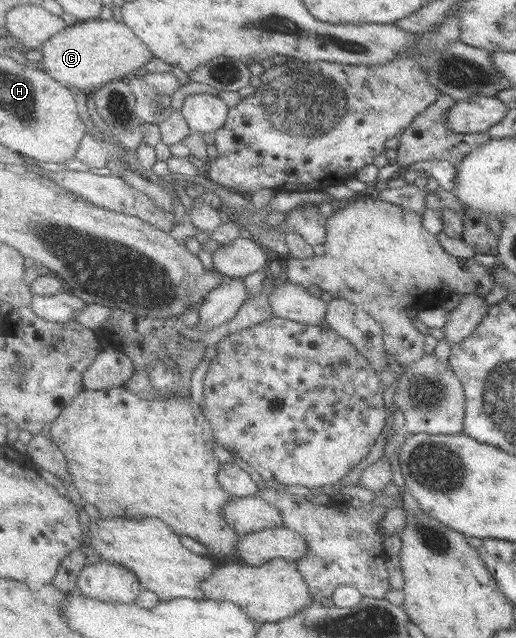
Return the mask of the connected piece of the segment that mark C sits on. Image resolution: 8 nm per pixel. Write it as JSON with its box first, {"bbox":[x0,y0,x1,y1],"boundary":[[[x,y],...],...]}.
{"bbox":[41,18,153,95],"boundary":[[[98,18],[77,21],[66,31],[55,35],[41,48],[43,71],[59,83],[92,95],[107,83],[128,80],[153,60],[151,49],[122,20]]]}

